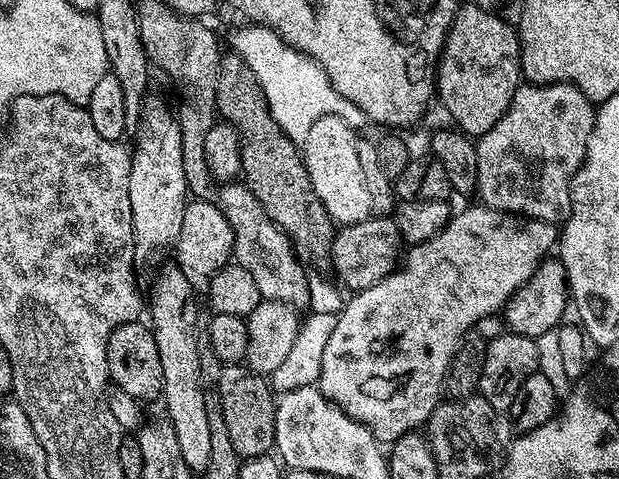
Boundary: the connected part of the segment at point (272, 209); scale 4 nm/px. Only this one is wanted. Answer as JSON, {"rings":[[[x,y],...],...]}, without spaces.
{"rings":[[[225,52],[216,72],[216,111],[238,131],[242,155],[243,184],[262,203],[266,215],[292,241],[296,256],[305,266],[320,265],[332,256],[332,239],[337,226],[318,199],[304,166],[297,142],[291,141],[274,123],[270,107],[254,71],[237,53]]]}

